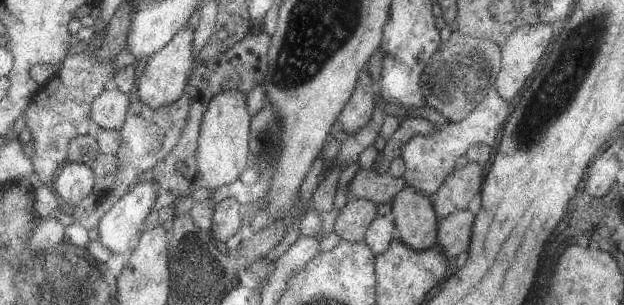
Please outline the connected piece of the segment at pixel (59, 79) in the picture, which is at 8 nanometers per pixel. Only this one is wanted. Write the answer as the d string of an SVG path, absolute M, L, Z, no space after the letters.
M95 28L95 32L99 30L99 36L91 42L91 48L87 52L81 54L67 54L65 60L61 62L61 68L49 78L45 80L45 84L37 90L37 94L33 96L29 108L25 108L25 124L31 130L31 138L33 138L33 154L29 156L33 166L35 166L35 174L41 182L41 186L47 186L55 180L57 172L61 170L61 166L67 162L67 144L69 140L77 138L77 136L85 136L87 132L93 132L91 126L91 102L111 84L113 78L113 62L97 62L97 58L91 54L95 48L99 48L101 38L103 38L103 28Z

